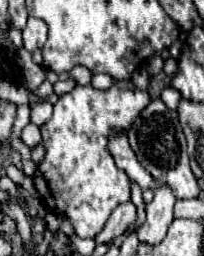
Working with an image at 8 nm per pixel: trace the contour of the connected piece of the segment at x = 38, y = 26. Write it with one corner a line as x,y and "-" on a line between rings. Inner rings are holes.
30,17
26,29
22,31
22,35
24,35
24,49
30,51
30,53
42,49
42,45
46,43
46,31
48,31
48,27
46,27
44,21

